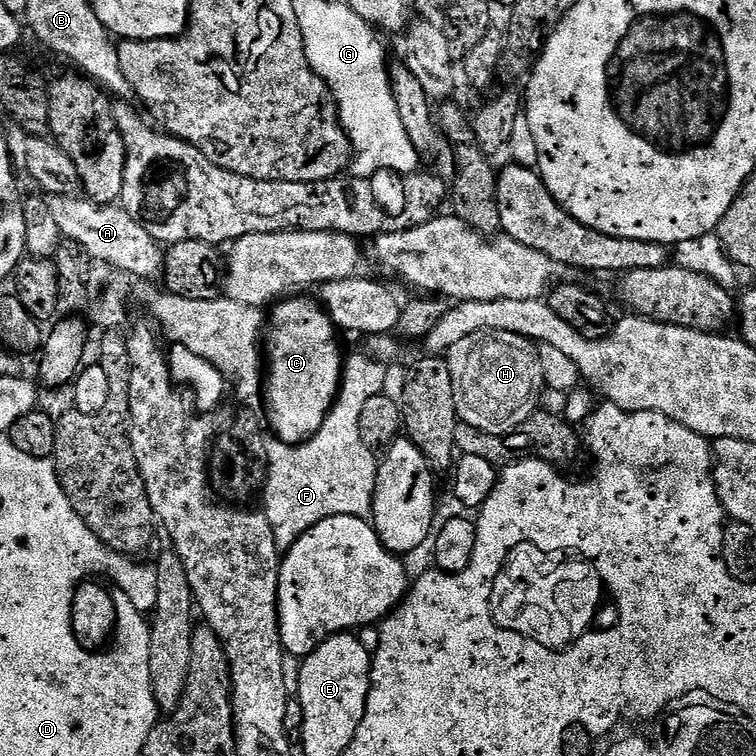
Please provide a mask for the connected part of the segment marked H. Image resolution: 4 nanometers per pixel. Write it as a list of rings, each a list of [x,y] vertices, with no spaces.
[[[506,330],[470,334],[448,348],[446,359],[454,382],[459,423],[505,437],[519,430],[541,407],[540,395],[546,392],[544,364],[540,361],[540,348],[526,337]]]

